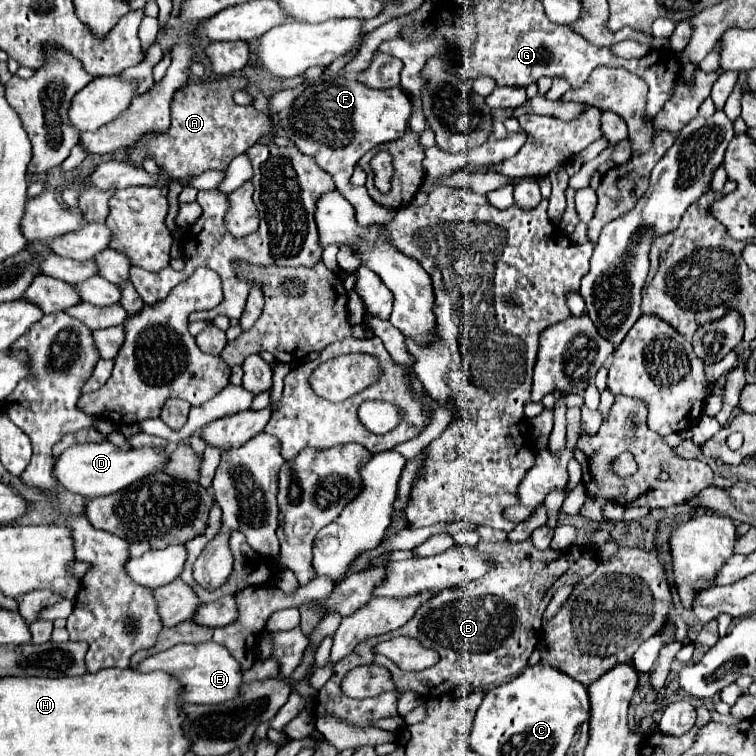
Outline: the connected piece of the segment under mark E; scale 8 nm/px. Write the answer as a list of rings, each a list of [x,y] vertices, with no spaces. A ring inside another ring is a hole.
[[[197,643],[197,645],[175,645],[163,653],[147,657],[139,671],[165,671],[173,677],[177,677],[183,687],[183,701],[185,703],[205,703],[205,705],[217,705],[225,701],[233,701],[241,697],[241,685],[243,685],[243,671],[239,661],[231,657],[231,653],[217,643]]]

